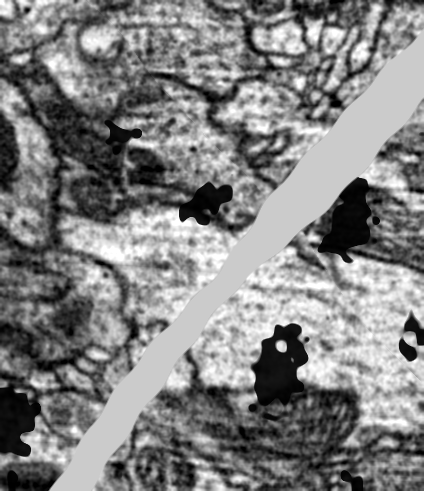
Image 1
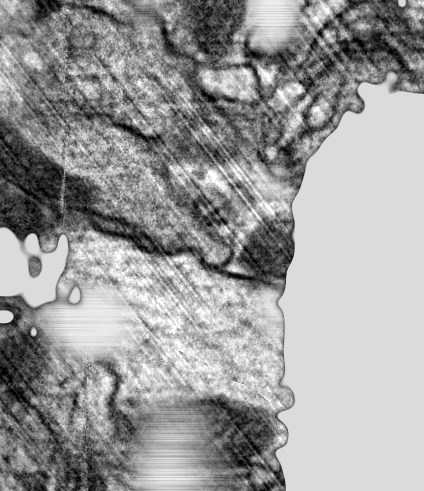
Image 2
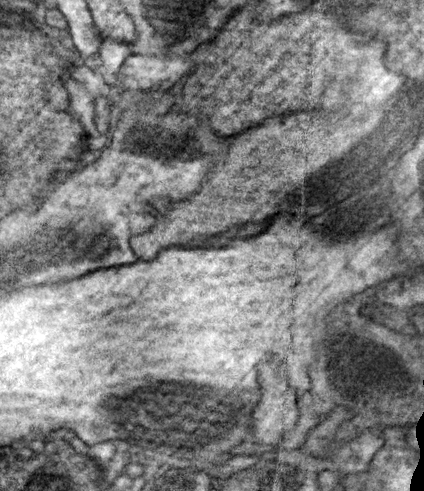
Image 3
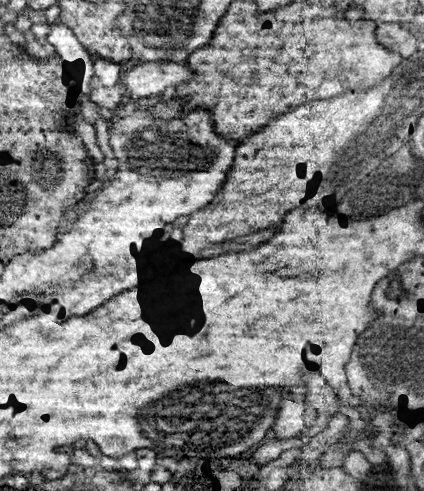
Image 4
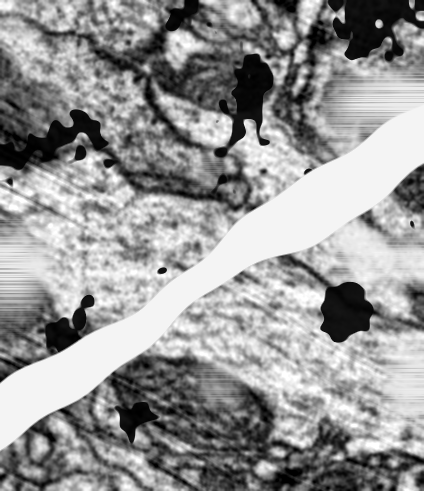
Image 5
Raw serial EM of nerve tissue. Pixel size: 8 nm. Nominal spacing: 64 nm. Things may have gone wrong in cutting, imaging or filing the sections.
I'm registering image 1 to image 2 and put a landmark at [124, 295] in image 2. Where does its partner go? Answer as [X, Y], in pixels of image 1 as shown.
[200, 273]

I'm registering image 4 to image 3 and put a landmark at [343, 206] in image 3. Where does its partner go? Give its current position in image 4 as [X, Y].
[354, 194]

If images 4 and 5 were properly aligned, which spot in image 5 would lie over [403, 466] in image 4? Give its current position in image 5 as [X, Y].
[11, 466]

